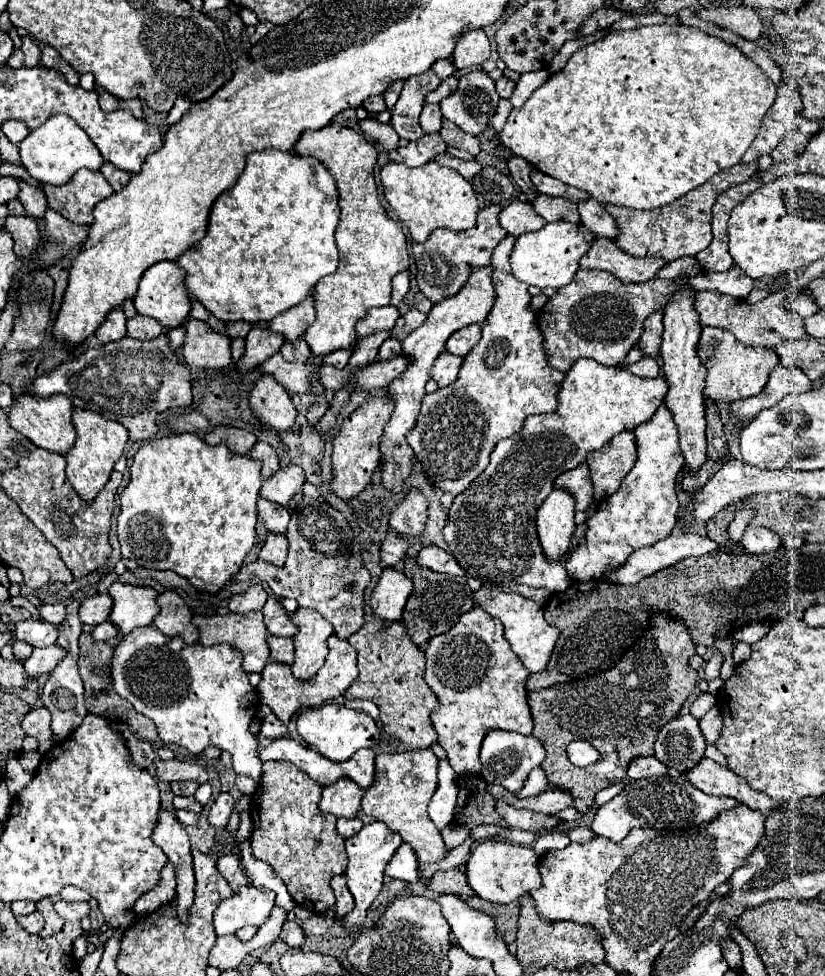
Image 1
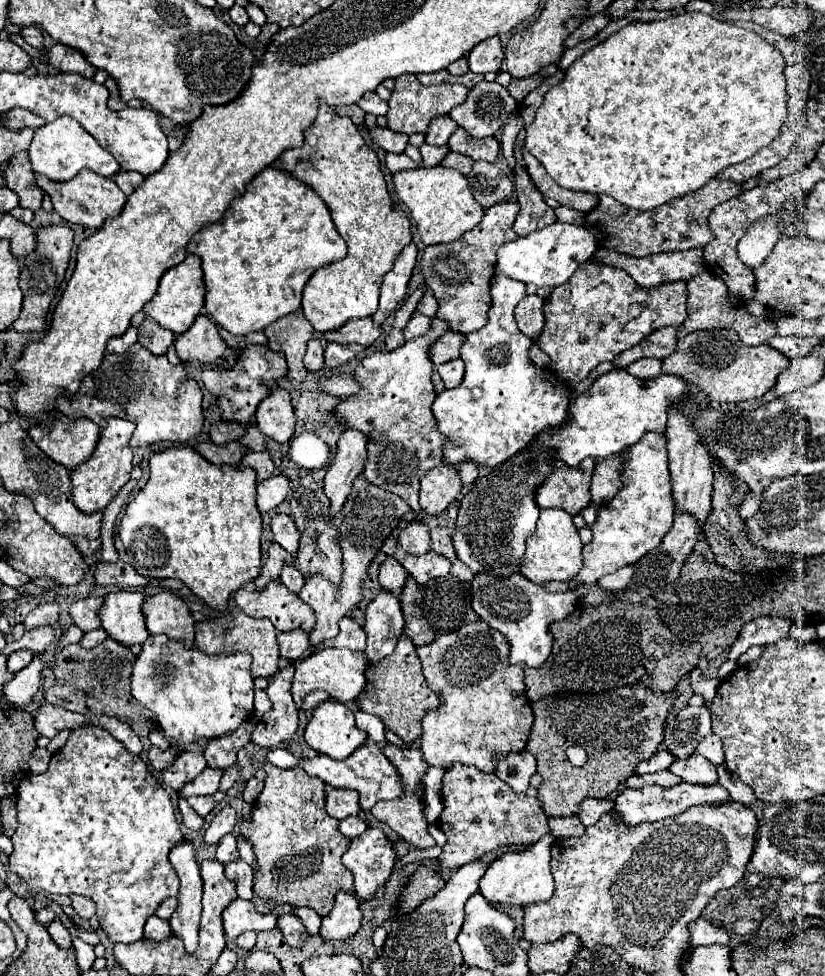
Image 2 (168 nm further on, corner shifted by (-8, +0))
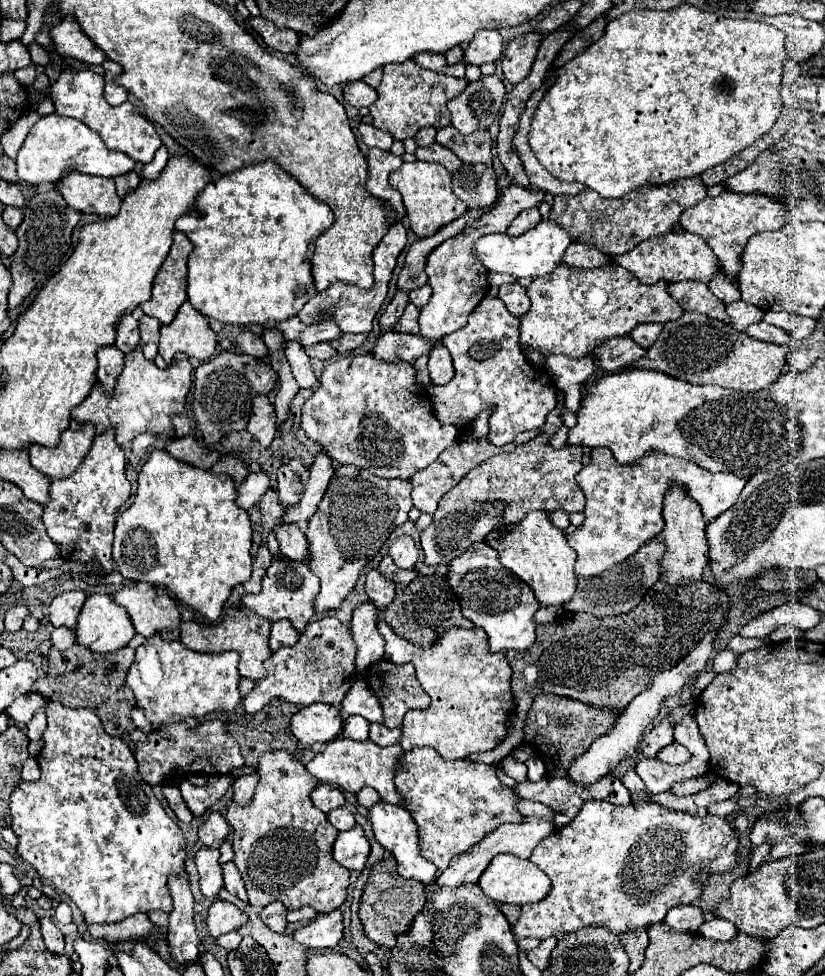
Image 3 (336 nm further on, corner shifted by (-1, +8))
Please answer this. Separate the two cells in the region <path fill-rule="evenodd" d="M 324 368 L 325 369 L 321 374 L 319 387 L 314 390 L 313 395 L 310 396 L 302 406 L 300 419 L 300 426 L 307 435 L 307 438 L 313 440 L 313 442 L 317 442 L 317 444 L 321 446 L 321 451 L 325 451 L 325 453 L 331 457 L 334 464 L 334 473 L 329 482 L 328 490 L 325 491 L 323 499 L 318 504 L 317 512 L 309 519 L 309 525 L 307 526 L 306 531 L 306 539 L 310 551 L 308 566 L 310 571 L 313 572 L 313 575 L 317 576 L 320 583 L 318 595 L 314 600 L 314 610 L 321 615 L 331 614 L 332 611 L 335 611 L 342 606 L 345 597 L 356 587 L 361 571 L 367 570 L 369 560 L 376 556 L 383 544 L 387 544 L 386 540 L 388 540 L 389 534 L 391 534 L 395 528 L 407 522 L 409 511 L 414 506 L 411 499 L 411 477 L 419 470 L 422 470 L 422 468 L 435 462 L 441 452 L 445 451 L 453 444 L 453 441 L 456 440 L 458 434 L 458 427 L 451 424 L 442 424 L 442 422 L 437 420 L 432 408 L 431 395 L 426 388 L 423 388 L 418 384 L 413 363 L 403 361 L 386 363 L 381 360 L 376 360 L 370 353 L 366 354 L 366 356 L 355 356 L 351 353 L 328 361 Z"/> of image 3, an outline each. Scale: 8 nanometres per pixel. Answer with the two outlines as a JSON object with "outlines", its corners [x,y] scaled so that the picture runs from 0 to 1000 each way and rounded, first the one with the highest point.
{"outlines":[[[[425,362],[398,370],[393,377],[387,397],[366,416],[364,436],[372,449],[384,453],[389,462],[401,468],[404,475],[433,477],[467,491],[498,491],[553,451],[555,438],[530,430],[522,405],[507,393],[501,372],[468,372],[448,362],[444,365]]],[[[405,475],[405,485],[398,502],[385,516],[384,525],[375,532],[371,544],[376,565],[373,580],[388,597],[385,610],[381,615],[381,625],[385,629],[401,629],[415,621],[418,612],[432,601],[438,585],[445,584],[447,574],[456,570],[464,557],[469,557],[472,547],[493,535],[496,524],[502,518],[498,504],[497,491],[467,491],[453,488],[447,482],[433,480],[433,477]]]]}

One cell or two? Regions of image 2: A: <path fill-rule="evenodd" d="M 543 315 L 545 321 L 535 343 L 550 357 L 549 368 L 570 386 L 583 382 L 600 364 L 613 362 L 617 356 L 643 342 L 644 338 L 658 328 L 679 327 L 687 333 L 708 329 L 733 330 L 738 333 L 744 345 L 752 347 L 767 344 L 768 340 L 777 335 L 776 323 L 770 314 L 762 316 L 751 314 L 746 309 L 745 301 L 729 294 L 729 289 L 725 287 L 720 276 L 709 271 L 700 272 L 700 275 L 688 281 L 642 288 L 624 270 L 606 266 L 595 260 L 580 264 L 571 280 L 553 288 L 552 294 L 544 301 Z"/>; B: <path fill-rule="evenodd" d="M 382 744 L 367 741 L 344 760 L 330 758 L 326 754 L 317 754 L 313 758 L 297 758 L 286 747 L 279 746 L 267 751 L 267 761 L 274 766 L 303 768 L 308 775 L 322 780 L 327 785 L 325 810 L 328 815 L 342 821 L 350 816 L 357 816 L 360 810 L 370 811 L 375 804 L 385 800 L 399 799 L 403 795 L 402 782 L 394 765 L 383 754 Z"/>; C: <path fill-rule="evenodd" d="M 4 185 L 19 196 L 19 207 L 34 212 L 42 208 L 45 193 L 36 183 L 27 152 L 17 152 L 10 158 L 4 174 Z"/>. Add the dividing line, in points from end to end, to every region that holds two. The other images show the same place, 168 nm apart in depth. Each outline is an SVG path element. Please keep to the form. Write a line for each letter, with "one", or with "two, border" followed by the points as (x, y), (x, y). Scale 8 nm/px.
A: two, border (687, 281), (686, 317), (682, 322), (682, 328)
B: two, border (328, 788), (349, 787), (354, 789), (358, 793), (358, 802), (361, 809)
C: one

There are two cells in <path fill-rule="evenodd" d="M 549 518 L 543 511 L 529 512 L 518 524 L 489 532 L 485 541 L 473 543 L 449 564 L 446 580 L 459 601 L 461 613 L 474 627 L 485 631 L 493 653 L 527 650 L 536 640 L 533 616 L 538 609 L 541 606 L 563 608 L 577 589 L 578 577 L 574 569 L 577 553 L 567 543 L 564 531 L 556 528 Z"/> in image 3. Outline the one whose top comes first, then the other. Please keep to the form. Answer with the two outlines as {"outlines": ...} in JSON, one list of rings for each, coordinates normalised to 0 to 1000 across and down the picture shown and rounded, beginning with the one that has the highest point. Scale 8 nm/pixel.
{"outlines":[[[[658,524],[641,525],[628,537],[593,545],[588,557],[602,566],[604,577],[641,600],[653,622],[682,623],[699,603],[701,591],[696,583],[699,567],[687,556],[684,544],[674,541],[665,531]]],[[[588,554],[573,556],[543,582],[541,594],[556,616],[559,628],[575,642],[588,647],[595,668],[636,667],[648,659],[646,631],[655,623],[648,610],[636,596],[604,577],[602,566]]]]}

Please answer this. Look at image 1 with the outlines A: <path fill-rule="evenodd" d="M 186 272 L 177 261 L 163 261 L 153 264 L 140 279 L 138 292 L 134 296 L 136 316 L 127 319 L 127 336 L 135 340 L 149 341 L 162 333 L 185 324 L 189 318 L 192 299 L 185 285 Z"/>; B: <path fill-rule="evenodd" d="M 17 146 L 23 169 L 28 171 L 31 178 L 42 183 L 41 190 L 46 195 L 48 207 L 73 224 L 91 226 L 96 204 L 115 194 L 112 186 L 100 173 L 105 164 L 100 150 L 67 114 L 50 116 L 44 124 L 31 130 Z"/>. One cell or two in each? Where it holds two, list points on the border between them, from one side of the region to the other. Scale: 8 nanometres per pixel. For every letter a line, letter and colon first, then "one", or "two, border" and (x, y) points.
A: two, border (137, 314), (142, 313), (152, 317), (166, 330)
B: two, border (99, 171), (81, 168), (70, 179), (60, 185), (47, 182), (42, 183)

